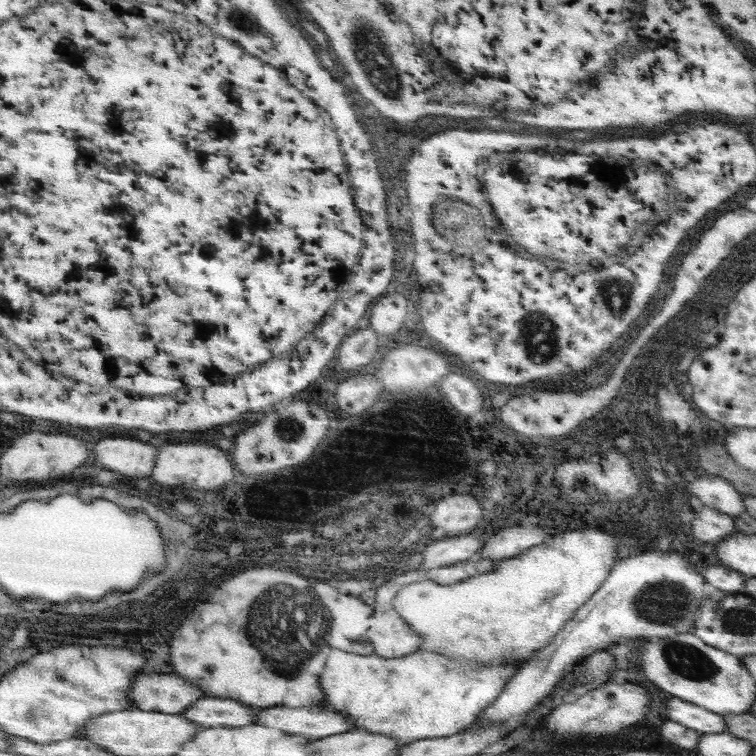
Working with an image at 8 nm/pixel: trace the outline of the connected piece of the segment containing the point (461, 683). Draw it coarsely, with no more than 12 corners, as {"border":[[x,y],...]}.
{"border":[[333,650],[323,706],[399,744],[471,728],[515,666]]}

